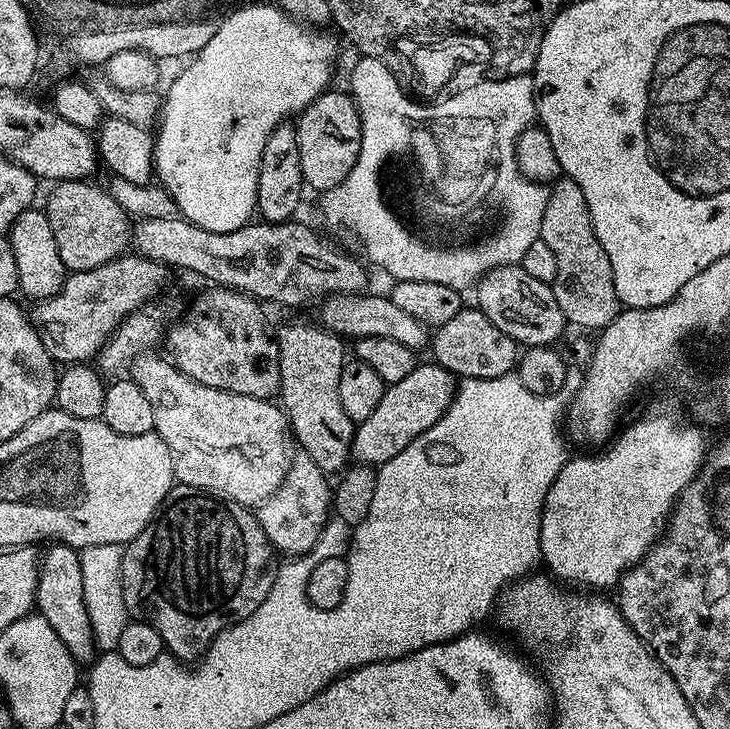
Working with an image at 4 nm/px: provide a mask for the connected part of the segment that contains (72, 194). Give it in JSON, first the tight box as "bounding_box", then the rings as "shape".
{"bounding_box":[44,180,134,273],"shape":[[[62,180],[51,185],[52,193],[49,194],[46,205],[44,205],[44,211],[50,220],[50,230],[54,230],[54,242],[58,242],[58,250],[62,254],[62,262],[65,269],[69,273],[76,271],[92,270],[98,266],[104,266],[112,259],[118,259],[129,251],[130,241],[132,239],[132,230],[134,227],[133,221],[130,219],[126,210],[122,210],[122,206],[118,206],[118,202],[114,202],[111,191],[107,187],[99,188],[98,185],[92,184],[88,180]]]}

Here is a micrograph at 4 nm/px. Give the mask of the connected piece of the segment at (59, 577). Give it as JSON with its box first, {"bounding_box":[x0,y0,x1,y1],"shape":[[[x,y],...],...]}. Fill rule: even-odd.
{"bounding_box":[35,543,98,662],"shape":[[[53,543],[47,553],[43,553],[40,561],[40,577],[36,587],[35,607],[39,615],[50,622],[54,634],[62,638],[66,650],[77,662],[91,661],[98,649],[94,642],[94,634],[90,630],[90,614],[86,614],[86,598],[82,598],[82,562],[77,549],[68,544]]]}

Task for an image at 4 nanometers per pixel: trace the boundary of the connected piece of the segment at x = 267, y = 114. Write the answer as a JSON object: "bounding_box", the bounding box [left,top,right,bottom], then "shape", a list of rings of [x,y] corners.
{"bounding_box":[154,3,336,232],"shape":[[[275,3],[272,4],[248,4],[245,8],[240,8],[237,12],[232,12],[223,21],[222,19],[216,25],[216,33],[214,38],[210,38],[210,42],[206,42],[206,46],[202,46],[202,50],[197,56],[191,57],[183,65],[184,69],[177,74],[172,80],[172,85],[168,88],[168,93],[162,96],[162,107],[158,113],[158,127],[154,132],[154,172],[158,177],[159,183],[164,187],[170,194],[170,198],[174,198],[176,203],[176,211],[183,219],[189,220],[194,226],[202,226],[202,230],[214,230],[215,232],[229,232],[230,230],[238,230],[241,226],[249,223],[253,219],[254,213],[256,212],[256,195],[258,194],[258,170],[260,169],[260,163],[262,162],[262,150],[266,150],[266,138],[270,138],[272,131],[282,123],[285,119],[284,116],[287,112],[293,112],[293,114],[299,114],[304,109],[310,106],[310,102],[314,102],[320,97],[323,92],[329,91],[330,85],[328,84],[332,80],[332,67],[336,64],[336,40],[328,32],[323,32],[323,27],[320,26],[309,26],[307,23],[301,22],[297,17],[287,13],[283,8],[277,6]]]}

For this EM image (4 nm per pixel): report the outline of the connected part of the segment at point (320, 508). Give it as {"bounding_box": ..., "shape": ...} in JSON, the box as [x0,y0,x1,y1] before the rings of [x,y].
{"bounding_box":[255,455,333,558],"shape":[[[297,455],[288,468],[284,484],[255,509],[256,520],[277,553],[285,552],[288,558],[307,557],[308,551],[319,542],[333,511],[333,489],[330,482],[328,486],[328,480],[309,456]]]}

